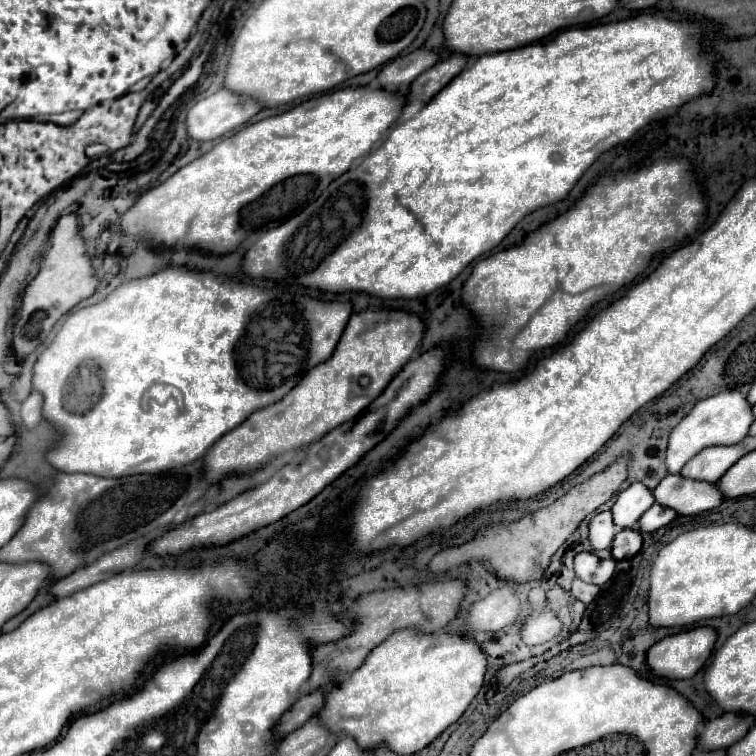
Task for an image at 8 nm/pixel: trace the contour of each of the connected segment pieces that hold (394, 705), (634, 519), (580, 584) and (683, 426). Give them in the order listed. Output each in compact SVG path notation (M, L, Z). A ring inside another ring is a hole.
M408 627L406 631L396 631L390 635L390 639L380 643L350 679L336 685L328 693L320 715L334 733L352 735L362 747L376 747L378 743L386 741L398 755L414 755L430 745L448 725L460 719L460 715L480 691L486 667L486 653L466 635L444 631L436 631L434 635L418 635L414 627Z
M632 483L628 489L620 491L616 503L612 505L612 519L618 529L636 529L640 515L654 505L654 495L642 483Z
M574 579L572 581L572 595L576 597L576 599L580 599L582 603L590 603L590 601L594 601L594 597L598 595L598 591L600 591L600 587L598 585L590 585L590 583L584 583L582 579Z
M724 391L724 393L698 401L692 407L692 411L670 433L668 451L666 451L668 473L680 473L684 463L688 463L690 457L694 457L696 453L700 453L706 447L740 443L748 435L752 421L754 421L752 407L748 405L746 397L740 391Z

